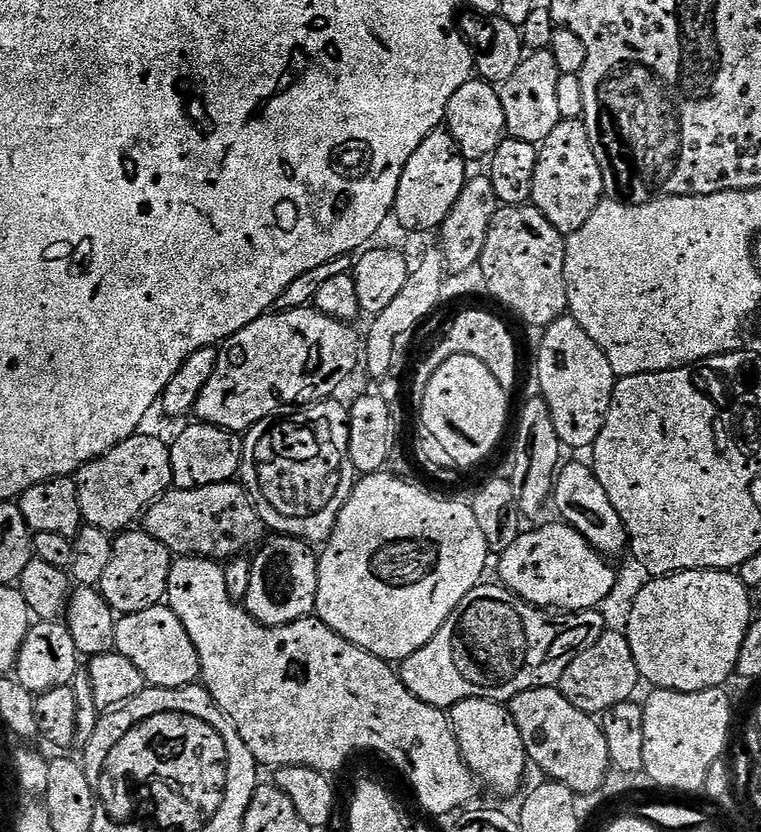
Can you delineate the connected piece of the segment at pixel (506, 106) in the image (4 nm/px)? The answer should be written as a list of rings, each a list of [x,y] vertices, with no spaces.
[[[550,50],[528,52],[518,66],[518,70],[510,74],[506,83],[499,85],[504,126],[511,139],[538,146],[547,138],[550,130],[554,130],[554,126],[560,124],[561,119],[558,114],[558,78],[560,76],[558,66],[554,62],[554,54]]]

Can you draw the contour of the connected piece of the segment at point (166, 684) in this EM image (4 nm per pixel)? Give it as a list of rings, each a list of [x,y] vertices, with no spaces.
[[[163,603],[141,612],[121,615],[116,622],[115,651],[130,658],[153,688],[184,688],[197,683],[200,674],[198,650],[194,650],[194,642],[190,642],[186,626],[182,626],[178,614]]]

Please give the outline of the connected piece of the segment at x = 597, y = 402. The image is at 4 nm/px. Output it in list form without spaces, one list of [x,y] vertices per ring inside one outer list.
[[[571,314],[558,317],[553,324],[543,329],[541,336],[544,337],[536,348],[536,380],[540,383],[538,392],[544,397],[554,430],[565,449],[591,449],[592,443],[598,438],[604,425],[604,415],[608,412],[618,377],[614,374],[614,370],[610,370],[610,362],[606,362],[606,354],[602,354],[598,342],[594,342],[594,338],[590,338],[590,334],[582,330],[582,326]]]

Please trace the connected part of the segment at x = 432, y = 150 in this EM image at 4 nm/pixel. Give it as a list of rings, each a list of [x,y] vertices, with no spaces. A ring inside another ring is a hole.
[[[447,127],[435,128],[432,133],[410,154],[406,166],[402,170],[402,178],[398,182],[394,220],[408,232],[428,232],[439,229],[440,223],[450,214],[454,202],[458,202],[458,194],[466,179],[464,173],[466,161],[456,148],[454,138]]]

